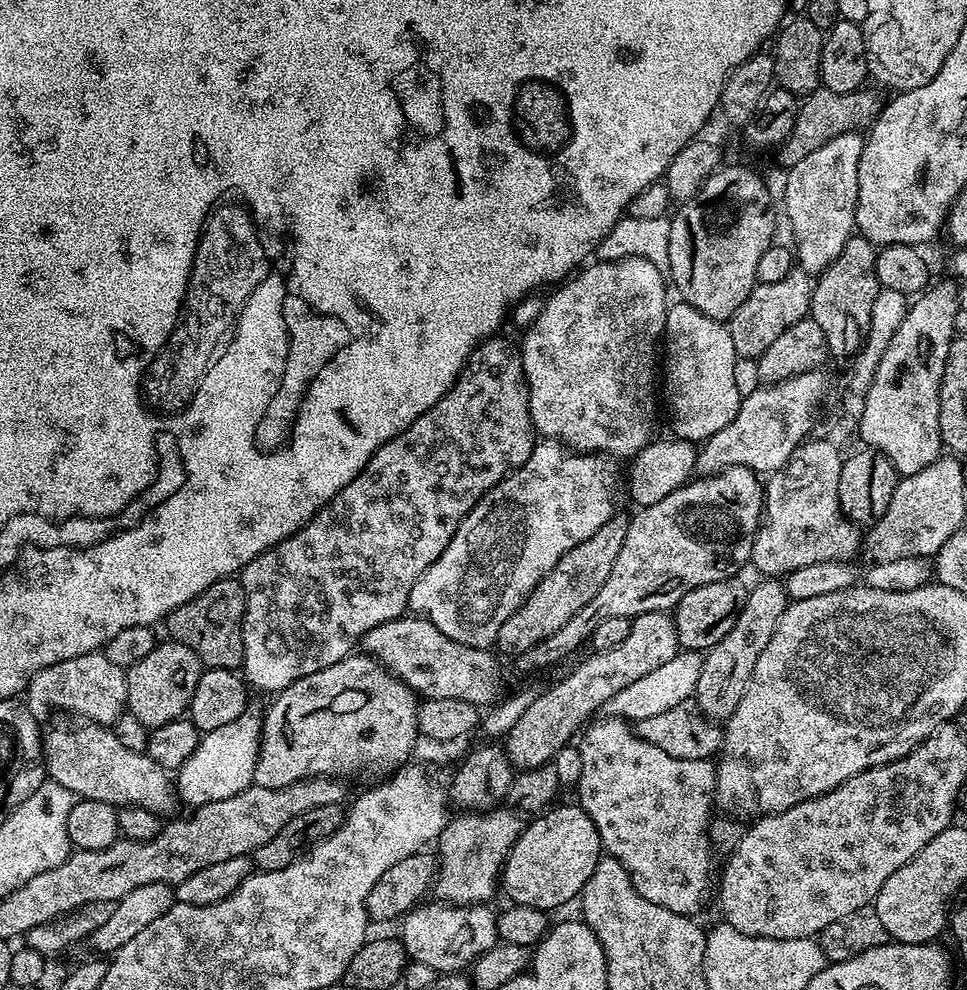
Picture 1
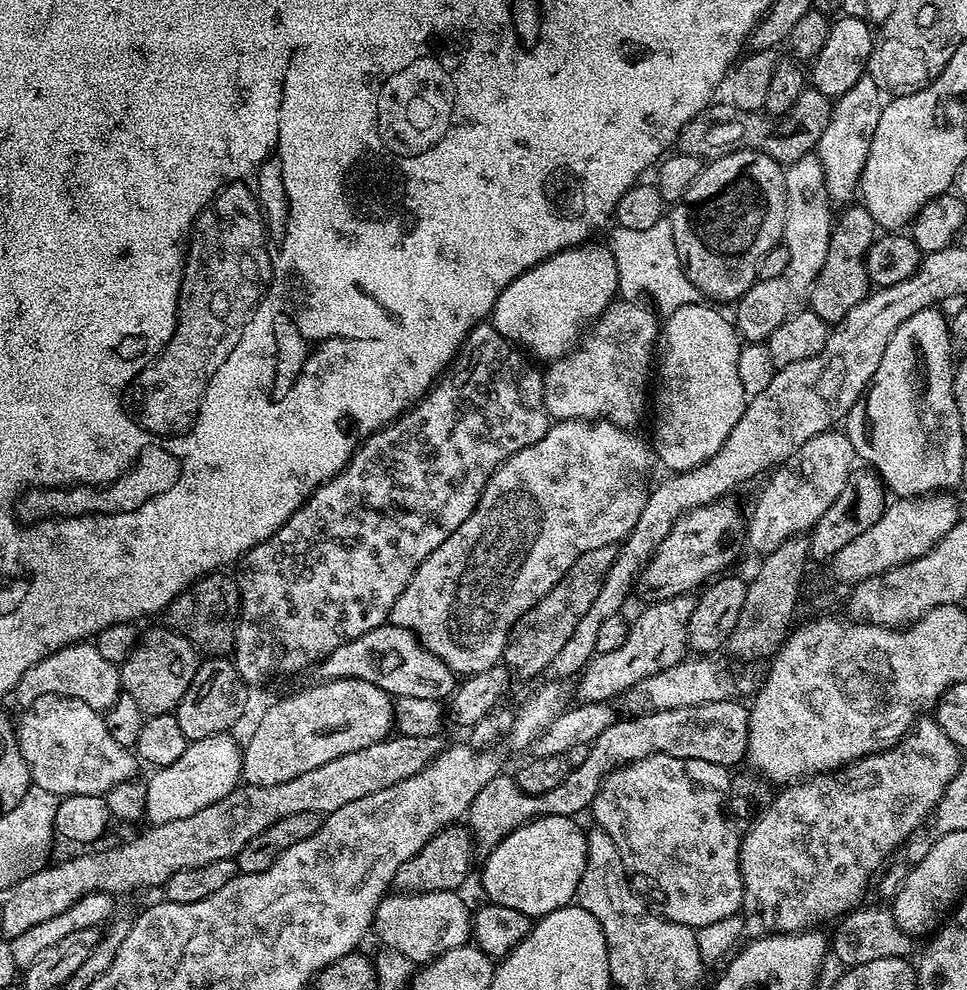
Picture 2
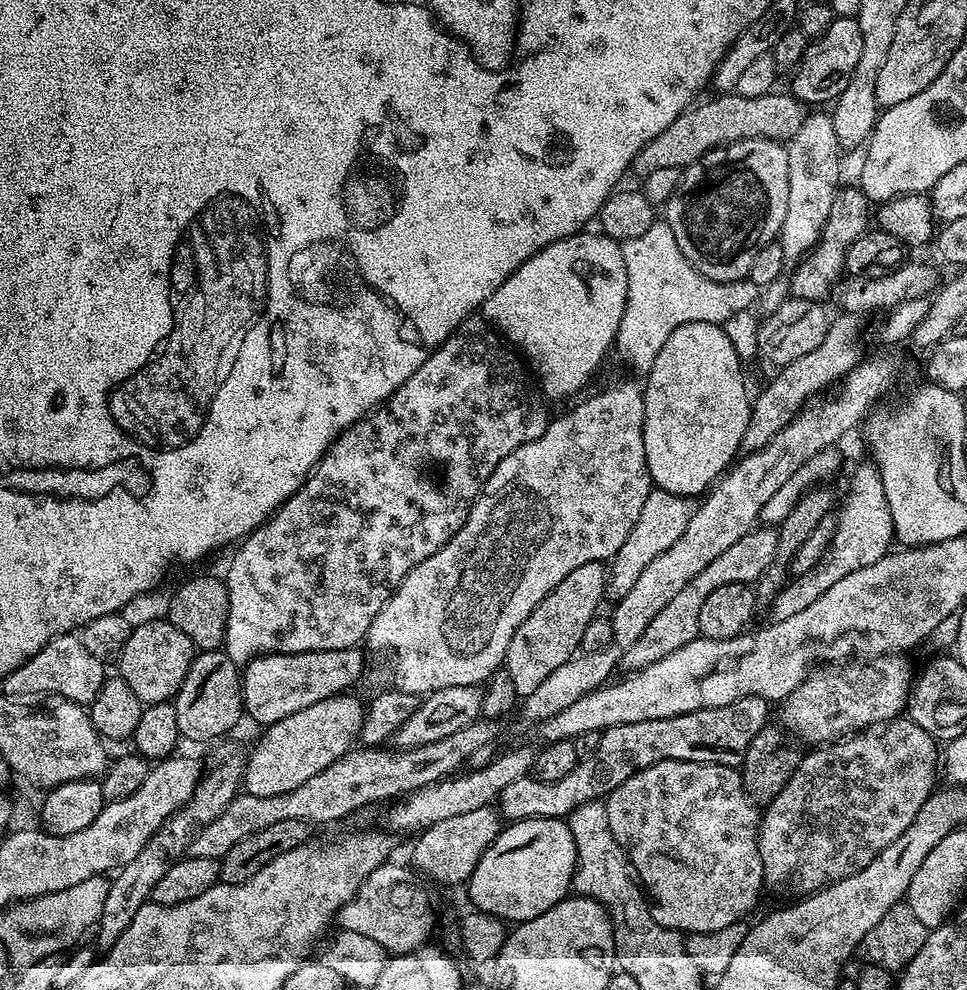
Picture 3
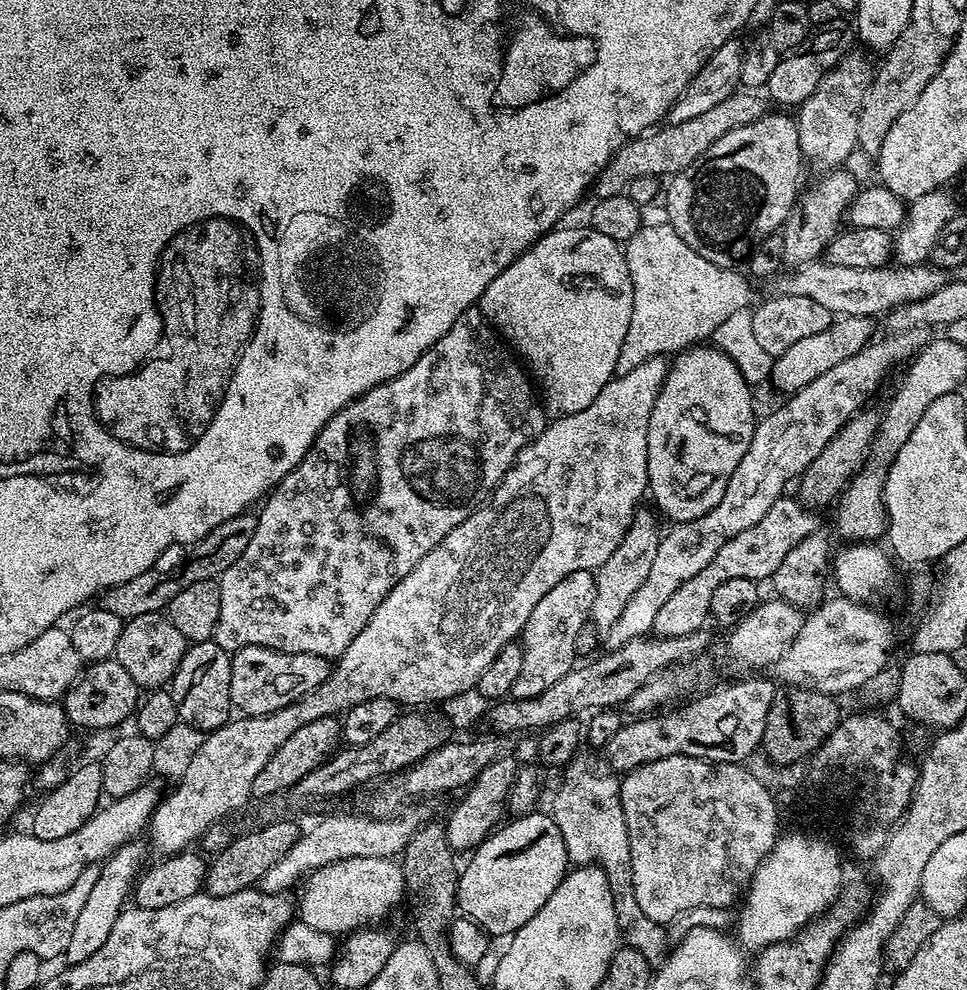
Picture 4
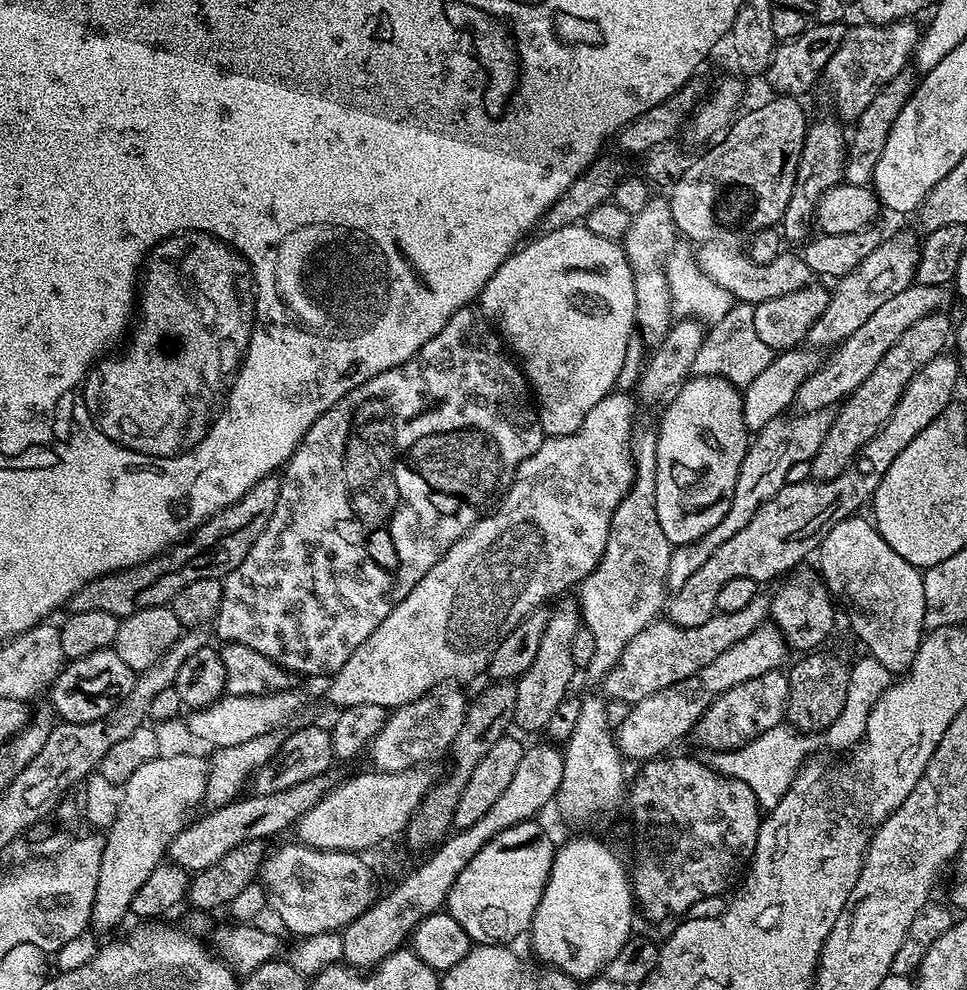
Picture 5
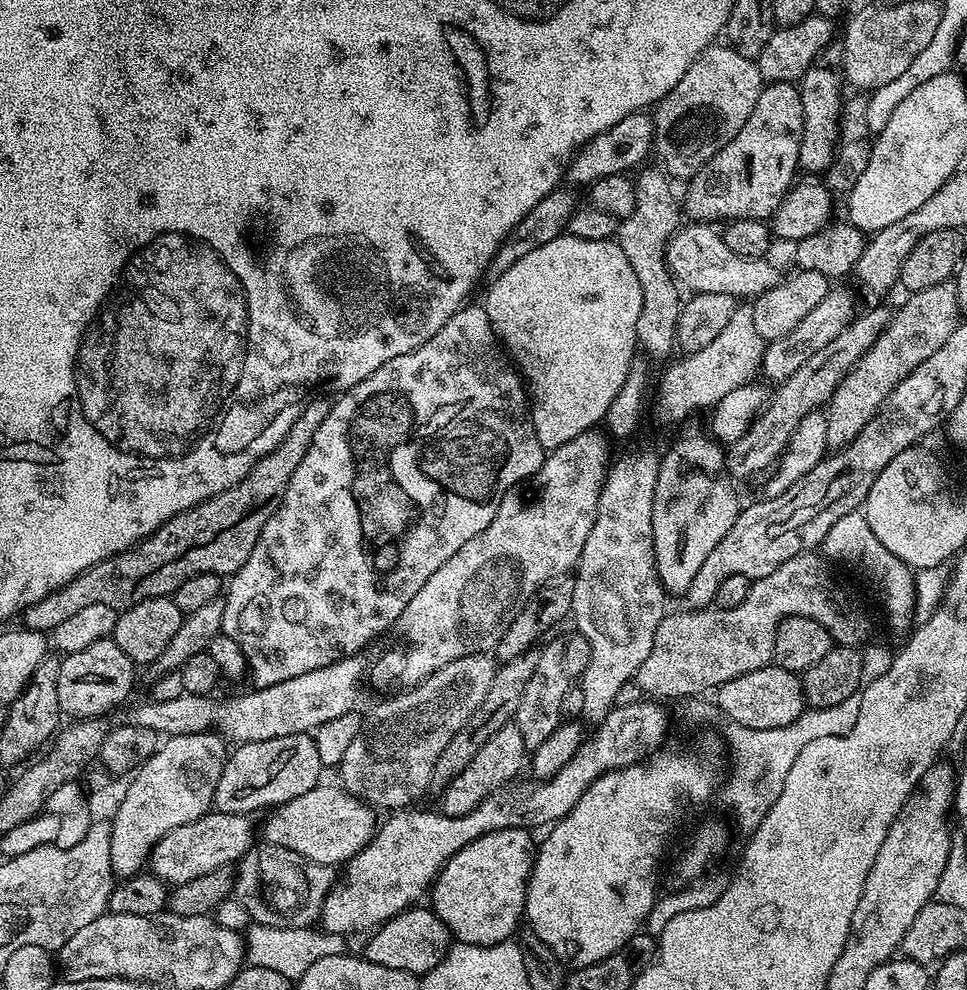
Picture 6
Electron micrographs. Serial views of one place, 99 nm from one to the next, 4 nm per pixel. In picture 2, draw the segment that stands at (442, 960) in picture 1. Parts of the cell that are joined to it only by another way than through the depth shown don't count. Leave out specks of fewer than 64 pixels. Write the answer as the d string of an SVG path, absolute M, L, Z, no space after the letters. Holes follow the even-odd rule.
M397 891L393 894L385 895L379 906L376 908L376 918L374 921L374 932L380 935L380 944L385 948L398 950L398 954L406 954L412 963L423 966L430 960L436 960L446 950L454 950L458 946L469 943L472 935L473 913L468 912L464 905L464 900L460 897L459 891L455 892L402 892Z

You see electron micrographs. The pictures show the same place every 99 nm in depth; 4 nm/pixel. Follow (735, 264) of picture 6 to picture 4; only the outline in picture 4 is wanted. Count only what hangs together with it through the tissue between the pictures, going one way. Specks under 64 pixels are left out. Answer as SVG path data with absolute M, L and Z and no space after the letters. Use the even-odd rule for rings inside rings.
M821 258L811 260L809 264L804 264L800 268L785 271L776 282L775 291L779 295L814 298L814 302L826 306L826 310L830 310L837 317L878 318L891 312L893 308L900 308L904 304L926 298L934 294L934 290L942 290L942 286L950 282L950 276L945 269L937 268L928 262L858 270L854 266L829 264L827 260Z

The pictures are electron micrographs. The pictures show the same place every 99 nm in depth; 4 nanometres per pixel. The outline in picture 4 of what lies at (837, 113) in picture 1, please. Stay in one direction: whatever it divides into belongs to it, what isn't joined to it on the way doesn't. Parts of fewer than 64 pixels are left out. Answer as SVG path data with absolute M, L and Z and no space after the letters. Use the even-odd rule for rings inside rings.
M737 90L730 98L724 99L720 105L713 106L711 110L706 110L694 118L689 118L687 122L665 123L645 135L627 140L598 174L594 185L595 199L625 195L630 182L634 182L634 178L647 176L671 178L685 172L697 160L704 157L706 150L710 150L710 146L714 146L714 142L718 142L722 134L730 130L738 130L738 126L746 126L762 118L766 114L764 104L766 105L766 100L763 95L752 90Z

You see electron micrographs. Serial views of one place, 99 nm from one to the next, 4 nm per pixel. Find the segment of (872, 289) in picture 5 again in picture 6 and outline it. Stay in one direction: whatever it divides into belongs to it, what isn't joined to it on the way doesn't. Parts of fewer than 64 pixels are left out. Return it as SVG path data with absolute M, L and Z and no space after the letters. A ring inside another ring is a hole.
M840 286L829 287L826 298L822 298L822 302L818 302L818 306L814 306L814 310L810 310L810 314L806 314L806 318L802 318L802 322L798 322L798 326L794 326L790 334L786 334L786 338L767 341L762 372L773 382L790 378L790 374L794 374L794 370L798 370L802 362L810 362L810 358L814 358L814 354L818 354L822 346L830 346L830 342L834 342L834 338L838 338L838 334L842 334L844 327L857 315L858 300L853 289L851 292L848 288L836 287Z

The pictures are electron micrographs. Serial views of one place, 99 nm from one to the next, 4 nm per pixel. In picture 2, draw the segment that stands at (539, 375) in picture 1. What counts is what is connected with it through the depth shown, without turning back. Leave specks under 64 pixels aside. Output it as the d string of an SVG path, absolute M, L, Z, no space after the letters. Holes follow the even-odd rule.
M633 299L614 300L608 305L606 311L600 317L597 317L593 325L594 334L590 335L584 342L583 340L572 351L565 356L555 360L547 365L546 371L543 373L544 377L544 405L548 411L549 417L553 421L559 422L562 420L609 420L612 424L617 424L618 427L625 430L635 429L636 423L643 418L644 412L646 416L646 397L650 392L650 377L653 375L654 357L656 342L659 339L659 319L657 313L648 305L648 307L640 304L641 301Z

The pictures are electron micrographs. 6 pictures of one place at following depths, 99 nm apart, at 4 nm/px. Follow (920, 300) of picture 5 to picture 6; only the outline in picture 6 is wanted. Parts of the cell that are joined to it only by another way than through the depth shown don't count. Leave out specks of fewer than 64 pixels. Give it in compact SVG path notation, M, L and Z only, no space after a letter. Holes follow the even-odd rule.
M872 306L867 310L861 311L854 319L850 321L830 342L830 346L822 346L810 362L802 362L790 378L779 381L777 392L771 393L767 404L761 409L759 415L752 421L752 425L746 430L746 434L738 441L730 444L726 452L726 472L729 477L744 480L747 476L754 476L763 468L769 469L779 461L781 452L790 442L794 430L798 430L798 422L806 418L806 414L823 409L829 398L834 394L838 382L854 365L870 346L878 340L878 334L886 330L886 326L892 321L893 309L888 306Z

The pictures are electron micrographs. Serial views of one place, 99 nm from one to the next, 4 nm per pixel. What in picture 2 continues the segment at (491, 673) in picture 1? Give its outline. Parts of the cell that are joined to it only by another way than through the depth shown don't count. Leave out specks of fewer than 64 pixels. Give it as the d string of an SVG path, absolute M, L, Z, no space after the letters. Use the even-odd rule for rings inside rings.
M391 622L366 630L366 634L338 646L338 650L320 661L318 671L320 680L358 678L374 682L374 686L393 698L434 698L444 702L456 691L458 683L457 673L452 672L446 662L430 654L410 629Z

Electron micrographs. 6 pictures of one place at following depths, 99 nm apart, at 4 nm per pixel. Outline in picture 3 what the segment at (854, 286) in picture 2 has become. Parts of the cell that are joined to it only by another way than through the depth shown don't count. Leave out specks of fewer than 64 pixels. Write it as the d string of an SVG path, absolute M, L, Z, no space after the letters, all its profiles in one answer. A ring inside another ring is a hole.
M844 186L837 191L834 202L830 206L830 215L826 218L826 226L822 226L822 230L820 231L818 242L810 249L808 255L791 269L791 272L793 272L790 292L793 297L802 300L819 300L824 302L827 301L827 296L829 299L833 295L834 289L839 285L842 277L845 275L844 263L846 262L846 254L850 250L850 246L854 246L854 242L858 242L858 238L862 238L862 234L869 231L870 208L868 212L868 207L870 207L868 196L859 186L852 186L852 188Z

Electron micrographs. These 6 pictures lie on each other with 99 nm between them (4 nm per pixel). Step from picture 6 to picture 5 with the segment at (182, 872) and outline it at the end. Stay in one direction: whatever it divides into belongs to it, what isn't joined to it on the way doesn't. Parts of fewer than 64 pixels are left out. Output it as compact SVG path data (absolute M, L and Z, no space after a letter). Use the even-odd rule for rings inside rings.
M325 774L306 778L306 782L297 782L286 790L274 790L274 794L248 794L221 808L205 811L205 816L198 817L193 824L188 822L183 825L168 844L167 859L188 873L195 874L206 870L206 866L214 866L214 862L218 862L218 858L225 854L230 854L234 846L242 846L251 840L271 841L271 836L276 836L287 828L289 831L302 814L306 814L306 810L313 808L332 789L334 780L330 777Z

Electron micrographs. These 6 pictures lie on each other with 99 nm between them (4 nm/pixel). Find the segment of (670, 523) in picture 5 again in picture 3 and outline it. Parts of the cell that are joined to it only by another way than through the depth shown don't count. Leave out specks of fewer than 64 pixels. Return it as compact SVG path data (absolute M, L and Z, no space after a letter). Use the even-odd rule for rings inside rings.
M686 322L686 326L678 326L678 330L674 330L674 334L670 334L670 338L666 338L666 346L662 346L662 350L658 350L658 358L654 358L654 366L646 373L648 381L643 381L642 384L644 390L644 449L655 487L666 490L670 494L700 498L732 467L738 456L736 451L741 451L752 413L752 400L750 395L748 396L747 386L744 385L744 372L740 369L740 365L742 365L742 359L735 352L730 338L727 337L721 325L710 322Z

